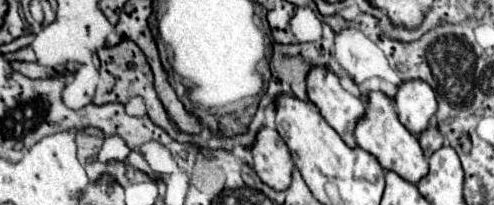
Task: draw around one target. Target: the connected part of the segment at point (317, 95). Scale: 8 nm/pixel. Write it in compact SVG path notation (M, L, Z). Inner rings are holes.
M320 66L308 74L308 98L318 106L322 118L338 132L346 146L354 148L354 128L366 112L364 102L346 92L334 72Z

